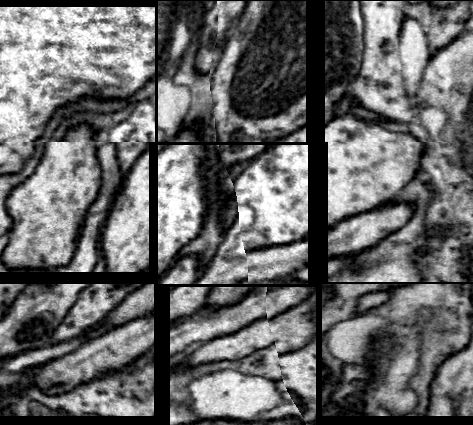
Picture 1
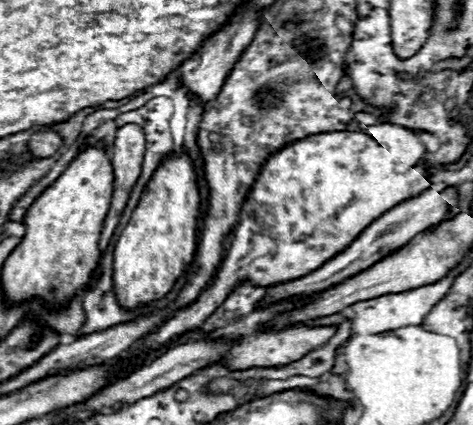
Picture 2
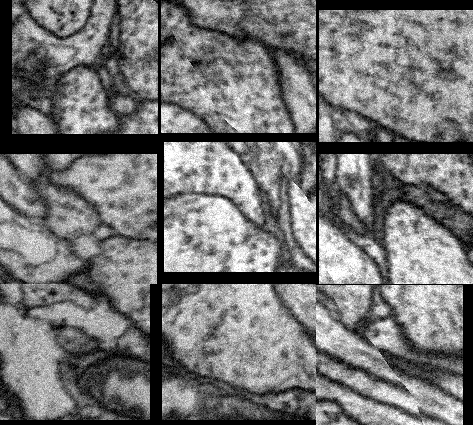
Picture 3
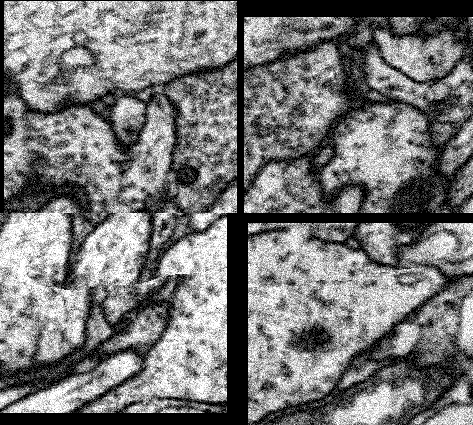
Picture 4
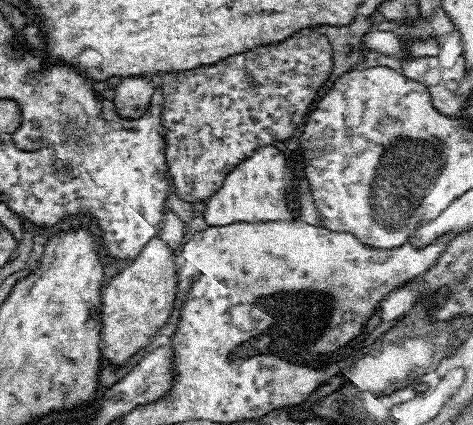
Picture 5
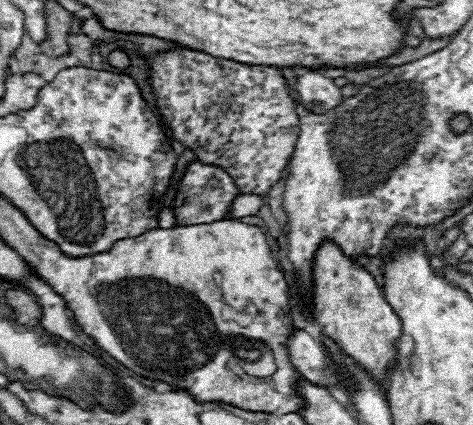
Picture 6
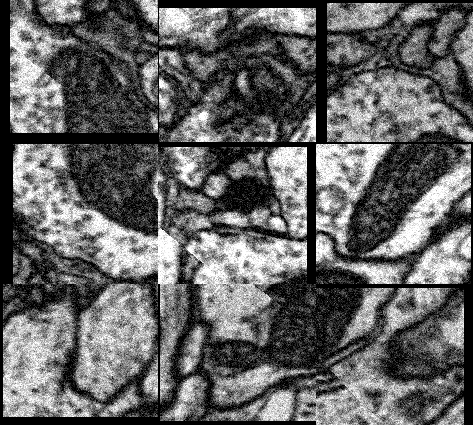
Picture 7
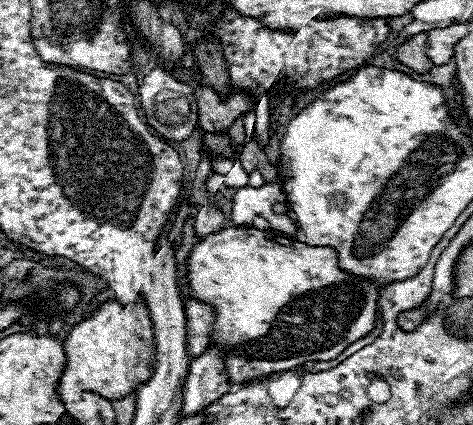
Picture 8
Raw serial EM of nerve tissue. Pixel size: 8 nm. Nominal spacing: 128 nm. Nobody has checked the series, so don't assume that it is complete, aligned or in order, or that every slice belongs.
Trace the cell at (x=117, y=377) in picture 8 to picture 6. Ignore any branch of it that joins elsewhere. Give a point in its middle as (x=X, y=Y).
(x=354, y=312)

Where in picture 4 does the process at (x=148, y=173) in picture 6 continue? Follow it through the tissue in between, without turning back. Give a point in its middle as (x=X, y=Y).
(x=387, y=148)

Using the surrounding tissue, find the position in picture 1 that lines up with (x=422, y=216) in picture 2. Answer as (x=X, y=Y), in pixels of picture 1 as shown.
(x=424, y=197)

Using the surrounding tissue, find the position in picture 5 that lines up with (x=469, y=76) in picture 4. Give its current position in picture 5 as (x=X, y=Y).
(x=463, y=50)

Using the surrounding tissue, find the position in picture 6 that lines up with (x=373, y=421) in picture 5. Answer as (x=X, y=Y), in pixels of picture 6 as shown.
(x=114, y=418)

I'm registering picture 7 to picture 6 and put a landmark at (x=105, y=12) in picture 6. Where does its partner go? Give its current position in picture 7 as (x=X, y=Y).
(x=375, y=10)

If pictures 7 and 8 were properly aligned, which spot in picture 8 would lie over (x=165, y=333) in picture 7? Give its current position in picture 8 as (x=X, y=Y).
(x=161, y=320)

